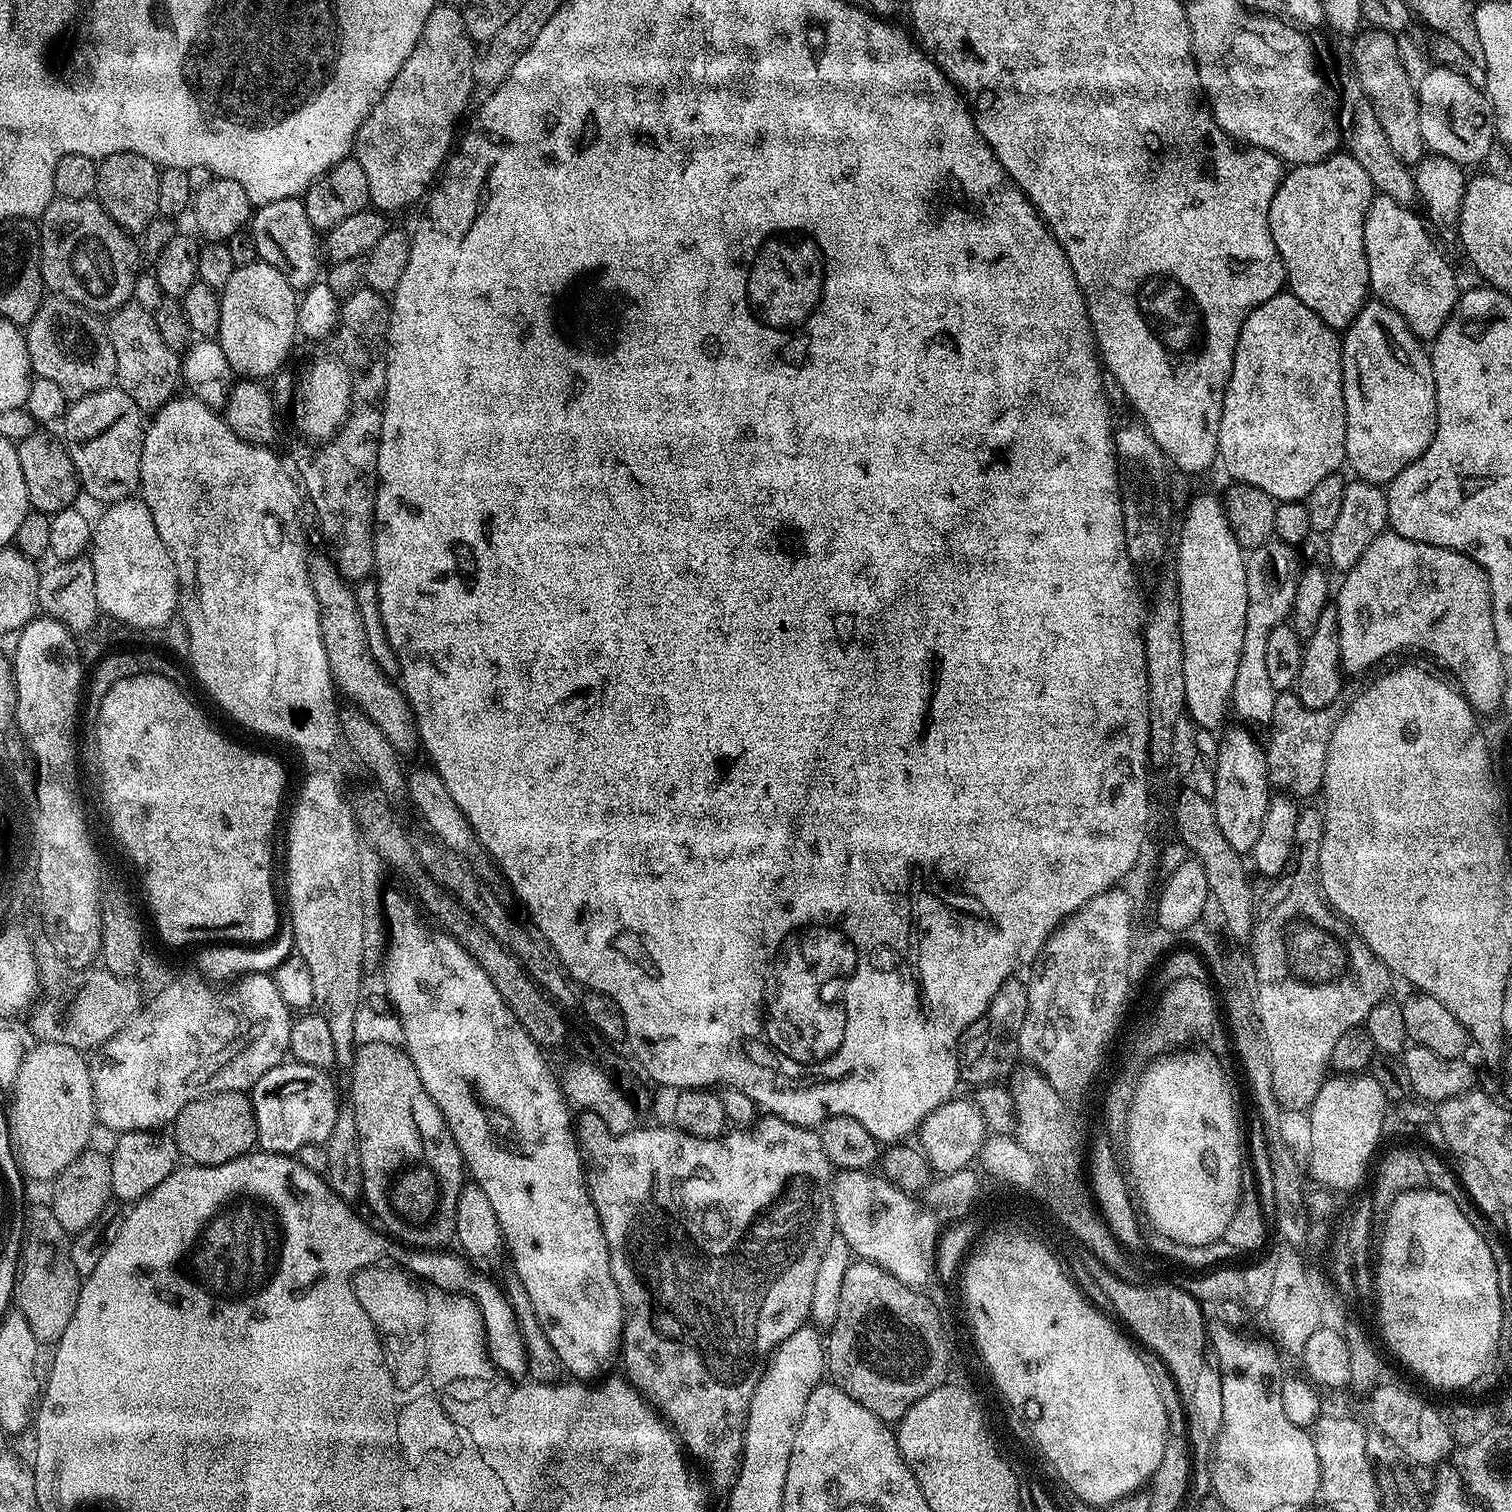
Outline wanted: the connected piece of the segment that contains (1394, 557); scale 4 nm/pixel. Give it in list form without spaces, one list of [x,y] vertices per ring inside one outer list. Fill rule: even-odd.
[[[1386,530],[1366,546],[1366,554],[1358,558],[1350,571],[1343,573],[1341,580],[1344,581],[1340,584],[1340,593],[1337,596],[1335,593],[1334,607],[1340,631],[1340,662],[1345,673],[1360,672],[1375,660],[1392,656],[1395,652],[1425,652],[1449,672],[1447,675],[1468,699],[1475,713],[1480,708],[1496,708],[1496,696],[1500,696],[1503,688],[1498,686],[1498,694],[1494,694],[1494,698],[1492,692],[1490,700],[1484,698],[1484,680],[1478,680],[1474,666],[1468,664],[1472,662],[1472,634],[1494,634],[1490,582],[1487,572],[1478,566],[1478,562],[1461,552],[1414,542]]]

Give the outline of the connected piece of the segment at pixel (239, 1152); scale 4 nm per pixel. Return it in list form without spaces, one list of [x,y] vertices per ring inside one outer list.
[[[209,1092],[199,1096],[197,1100],[192,1100],[186,1106],[182,1106],[170,1131],[176,1137],[176,1145],[181,1157],[192,1164],[221,1164],[239,1156],[245,1156],[247,1152],[257,1147],[256,1139],[258,1139],[251,1095],[248,1092]]]

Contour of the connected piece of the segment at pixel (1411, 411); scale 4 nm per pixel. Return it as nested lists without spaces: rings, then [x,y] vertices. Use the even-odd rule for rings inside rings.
[[[1372,298],[1365,304],[1364,308],[1358,314],[1358,318],[1354,318],[1352,325],[1342,332],[1342,343],[1340,346],[1342,350],[1342,378],[1344,379],[1344,405],[1346,406],[1346,446],[1344,447],[1344,455],[1346,457],[1347,467],[1352,467],[1358,475],[1361,476],[1361,481],[1367,482],[1372,486],[1387,486],[1392,483],[1393,478],[1399,474],[1406,466],[1410,466],[1410,462],[1414,462],[1423,452],[1430,446],[1430,442],[1434,438],[1434,430],[1436,429],[1436,391],[1434,390],[1434,370],[1432,369],[1432,357],[1429,349],[1408,329],[1408,323],[1402,319],[1397,312],[1395,312],[1388,304],[1381,304],[1379,300]]]

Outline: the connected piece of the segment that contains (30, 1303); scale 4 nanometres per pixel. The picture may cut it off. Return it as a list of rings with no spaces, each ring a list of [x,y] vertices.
[[[42,1224],[29,1232],[25,1250],[20,1252],[19,1268],[14,1277],[14,1308],[26,1318],[26,1326],[30,1326],[30,1334],[34,1334],[40,1346],[59,1342],[78,1306],[82,1279],[71,1257],[72,1239]]]

